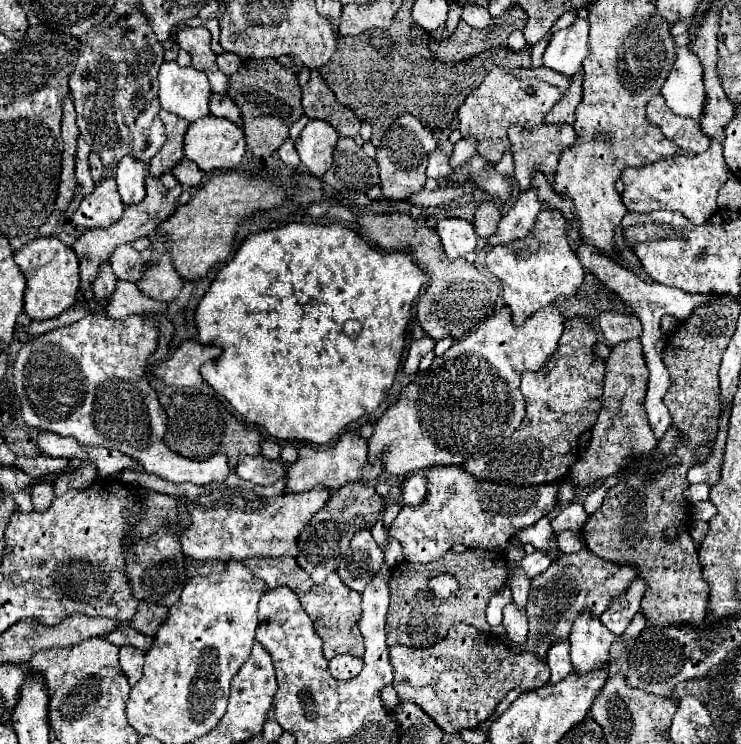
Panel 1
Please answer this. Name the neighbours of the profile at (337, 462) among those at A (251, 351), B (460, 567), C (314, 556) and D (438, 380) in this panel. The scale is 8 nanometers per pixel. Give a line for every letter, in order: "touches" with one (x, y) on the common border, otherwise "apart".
A: touches (324, 445)
B: apart
C: touches (346, 483)
D: touches (376, 459)

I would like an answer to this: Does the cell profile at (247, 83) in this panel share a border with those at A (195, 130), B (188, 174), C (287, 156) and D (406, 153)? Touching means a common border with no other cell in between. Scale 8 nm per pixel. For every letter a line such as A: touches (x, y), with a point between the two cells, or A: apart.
A: touches (244, 138)
B: apart
C: touches (281, 144)
D: apart

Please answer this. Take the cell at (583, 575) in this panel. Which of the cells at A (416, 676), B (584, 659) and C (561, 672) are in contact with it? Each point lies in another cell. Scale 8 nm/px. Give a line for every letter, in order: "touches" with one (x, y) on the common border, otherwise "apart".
A: touches (520, 652)
B: touches (578, 615)
C: touches (554, 643)

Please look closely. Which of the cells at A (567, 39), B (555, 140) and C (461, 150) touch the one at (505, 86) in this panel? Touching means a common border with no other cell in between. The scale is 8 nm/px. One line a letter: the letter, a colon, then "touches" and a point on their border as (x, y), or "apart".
A: touches (556, 72)
B: touches (523, 129)
C: touches (475, 141)

